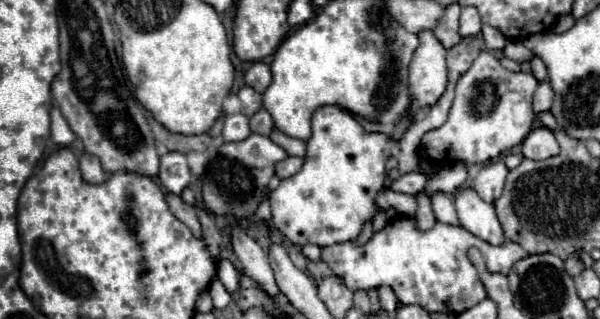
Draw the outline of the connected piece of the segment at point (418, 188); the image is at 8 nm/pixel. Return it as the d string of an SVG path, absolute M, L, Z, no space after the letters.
M408 172L404 176L400 176L398 180L394 180L390 184L390 190L394 192L400 192L400 194L420 194L424 190L424 184L426 180L430 178L430 174L420 174L420 172Z

